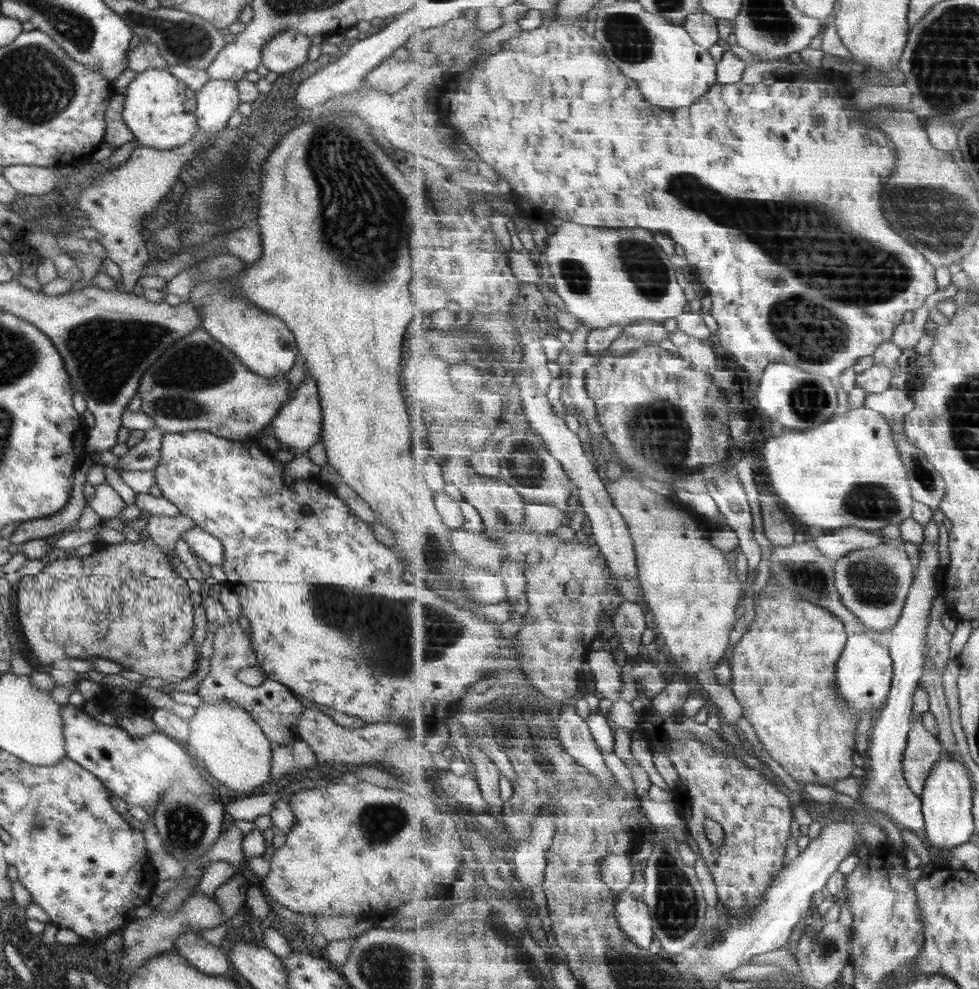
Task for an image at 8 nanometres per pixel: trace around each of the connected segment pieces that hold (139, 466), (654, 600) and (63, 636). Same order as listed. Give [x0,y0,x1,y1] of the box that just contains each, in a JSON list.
[[114,426,163,471],[605,472,745,675],[15,537,197,683]]

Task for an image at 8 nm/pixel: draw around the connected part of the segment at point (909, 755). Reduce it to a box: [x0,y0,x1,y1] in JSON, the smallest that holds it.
[903,716,944,796]

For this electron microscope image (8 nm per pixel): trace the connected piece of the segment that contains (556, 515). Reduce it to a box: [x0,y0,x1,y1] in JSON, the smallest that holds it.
[522,503,565,534]

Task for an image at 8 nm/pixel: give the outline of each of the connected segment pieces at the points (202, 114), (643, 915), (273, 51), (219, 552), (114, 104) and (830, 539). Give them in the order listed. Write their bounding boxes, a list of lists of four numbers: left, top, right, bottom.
[[194,80,240,132],[615,889,656,950],[260,29,310,75],[178,525,223,566],[103,93,134,149],[814,527,883,563]]

